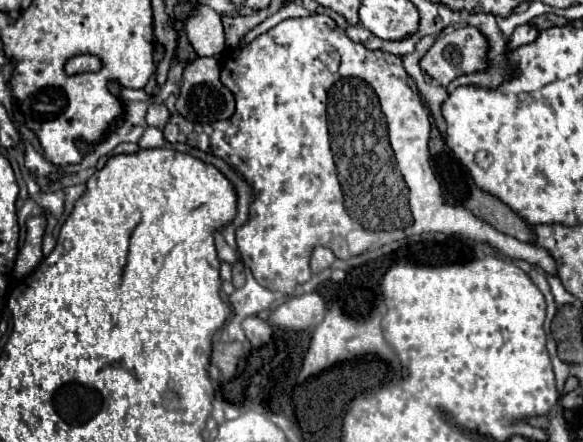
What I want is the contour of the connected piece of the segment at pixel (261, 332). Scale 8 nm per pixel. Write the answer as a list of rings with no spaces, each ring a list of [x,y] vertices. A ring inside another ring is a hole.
[[[249,316],[243,320],[243,332],[253,348],[261,348],[263,344],[267,344],[271,340],[273,328],[267,322],[259,320],[257,316]]]

